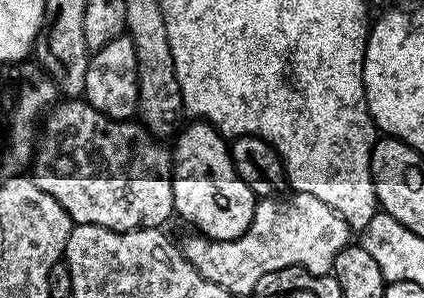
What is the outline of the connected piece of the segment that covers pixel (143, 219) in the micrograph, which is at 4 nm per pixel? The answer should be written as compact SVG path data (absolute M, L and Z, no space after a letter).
M64 99L56 103L46 115L43 125L39 130L39 141L35 151L35 157L31 167L31 177L43 192L55 197L59 204L67 212L74 225L107 227L108 230L125 233L129 230L156 229L166 225L165 222L174 215L174 192L173 192L173 160L170 149L161 143L139 122L133 120L116 121L113 118L103 116L95 108L91 108L89 102L84 99Z

